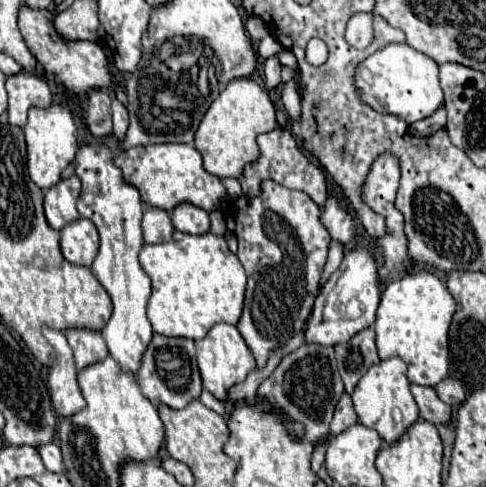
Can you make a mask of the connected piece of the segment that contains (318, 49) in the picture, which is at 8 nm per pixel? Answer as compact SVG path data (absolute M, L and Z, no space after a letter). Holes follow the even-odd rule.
M311 38L307 44L307 60L315 60L315 64L323 64L327 60L327 44L323 44L323 40L319 40L319 38ZM309 52L319 56L319 60L315 60Z

